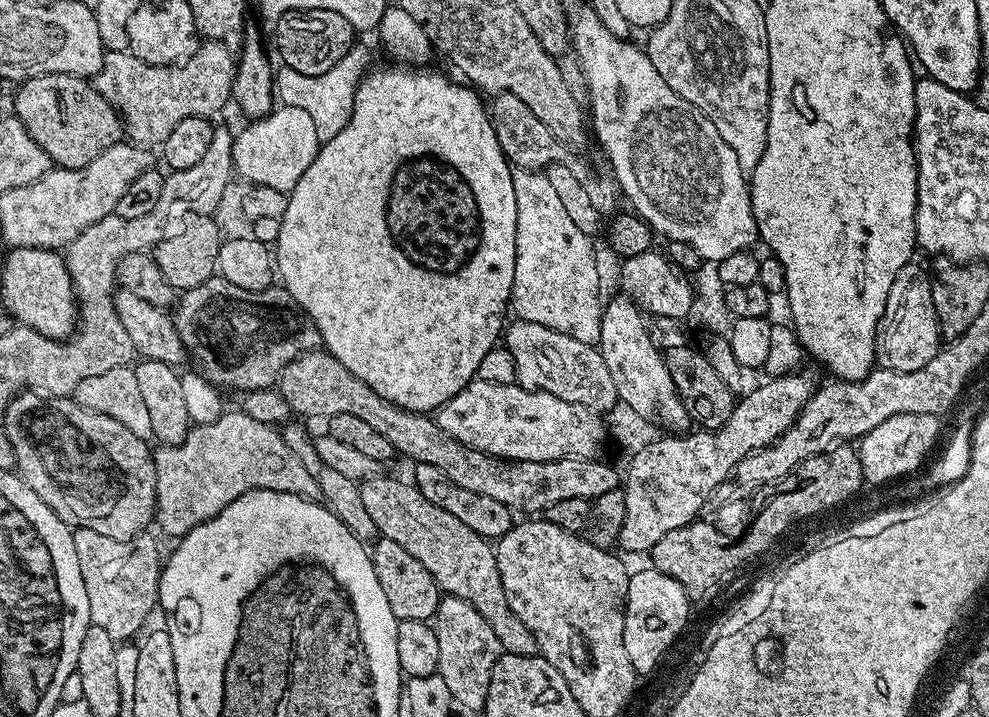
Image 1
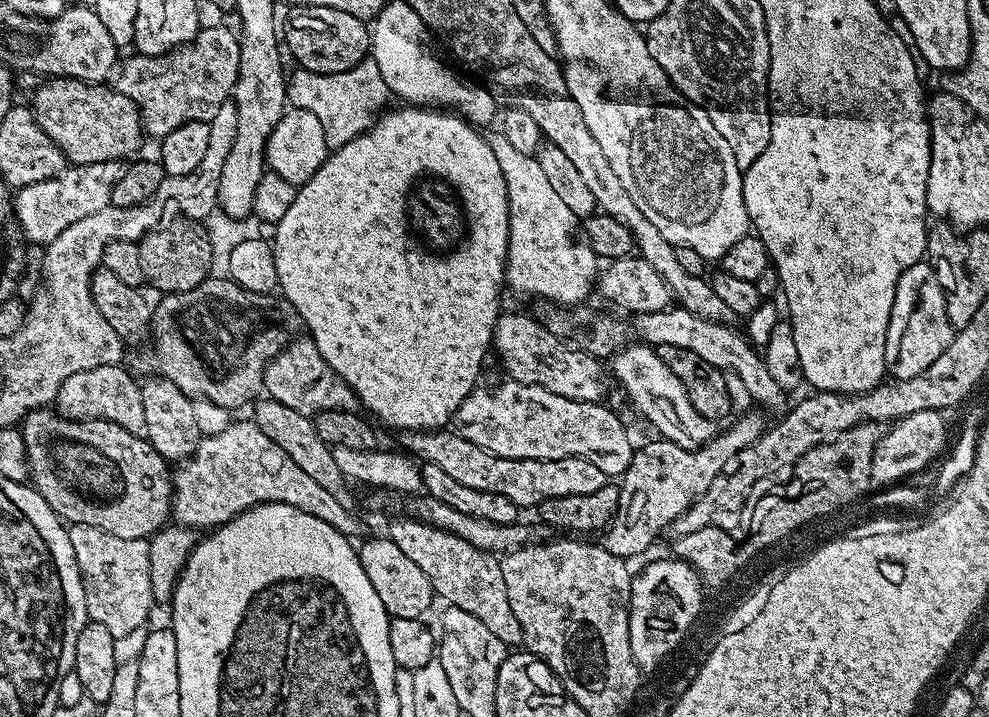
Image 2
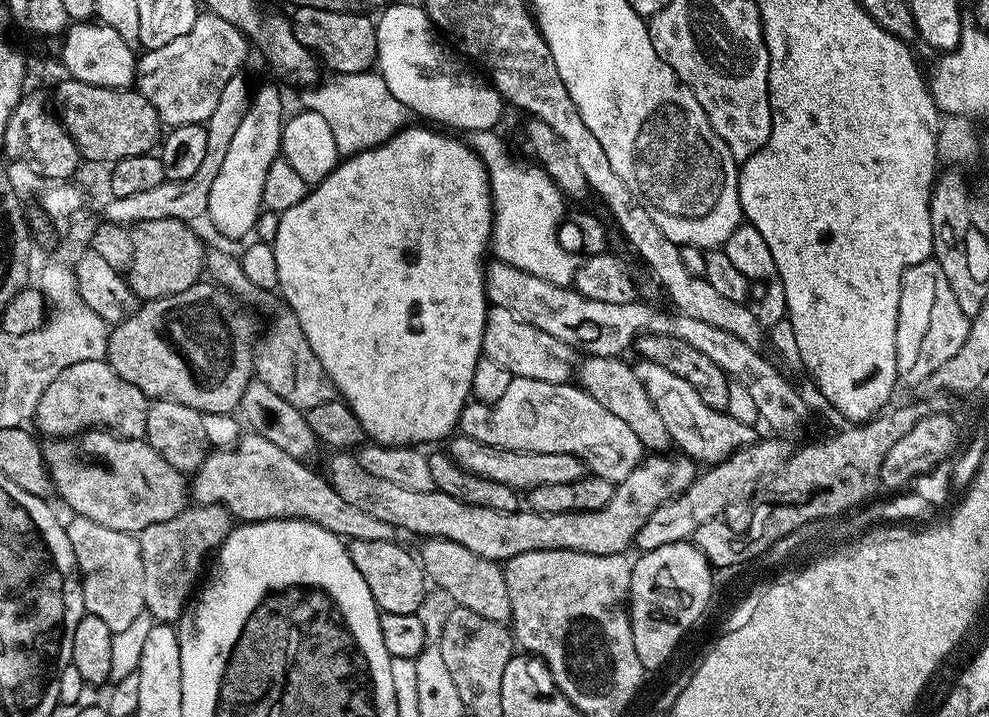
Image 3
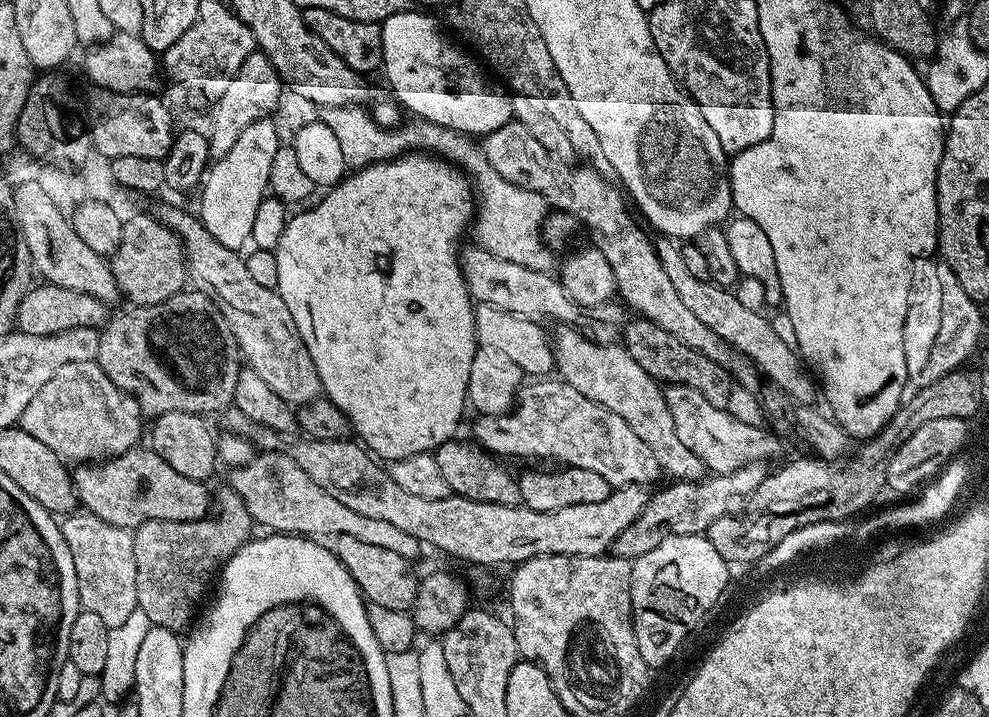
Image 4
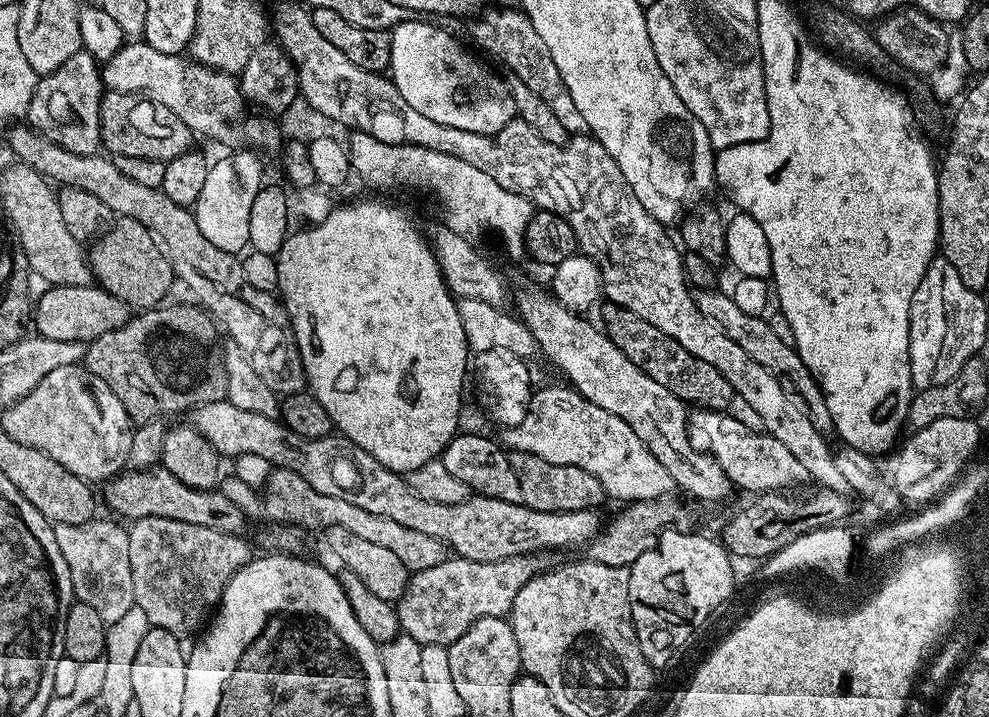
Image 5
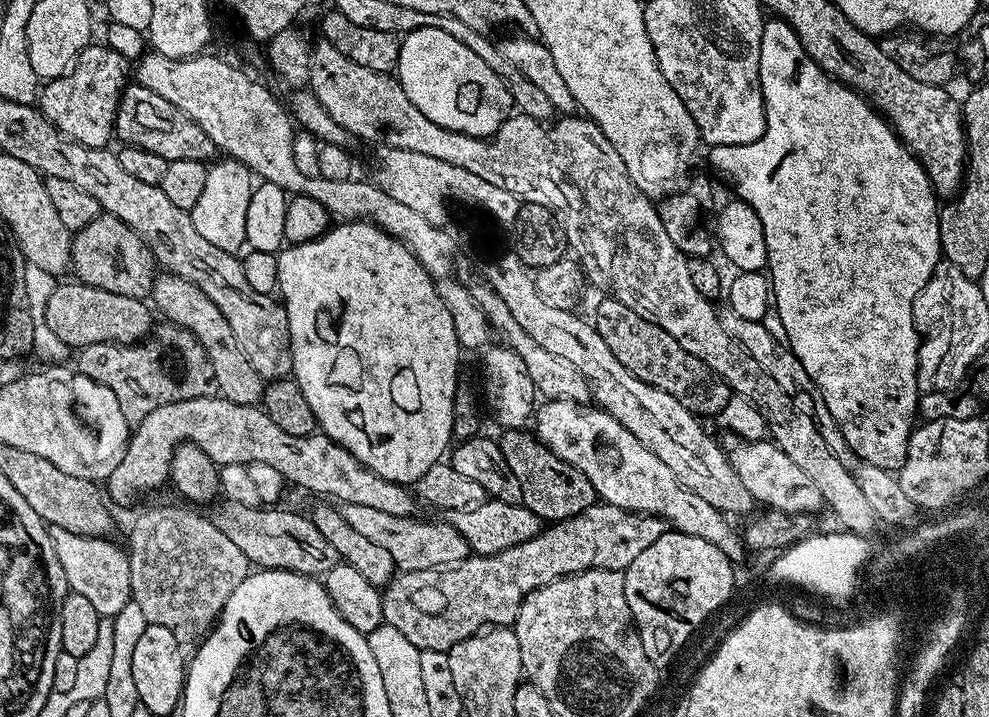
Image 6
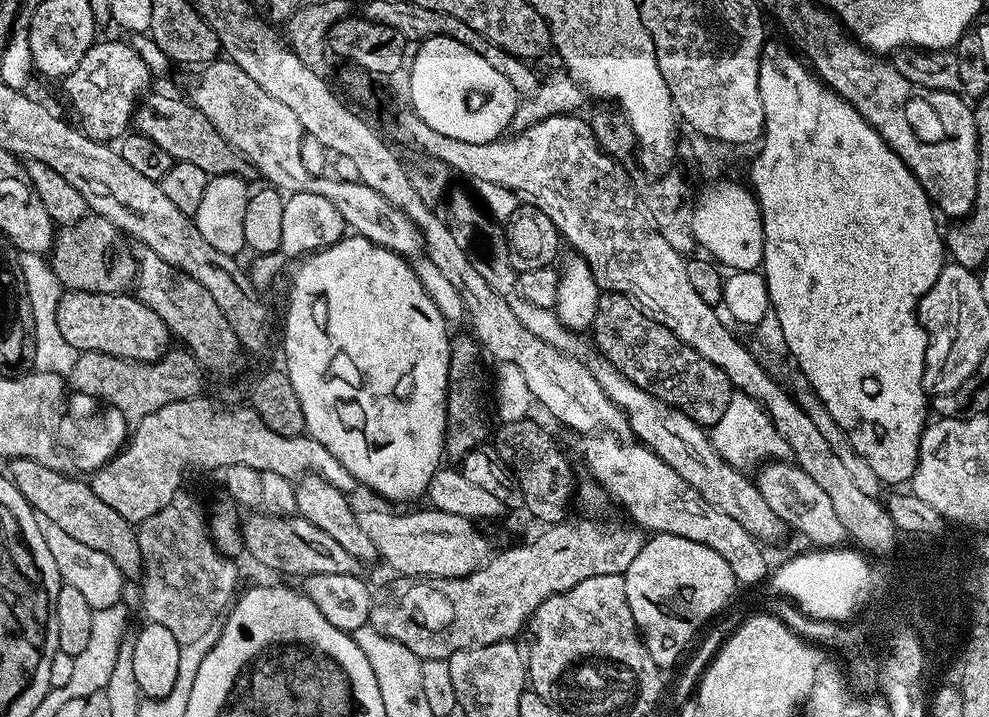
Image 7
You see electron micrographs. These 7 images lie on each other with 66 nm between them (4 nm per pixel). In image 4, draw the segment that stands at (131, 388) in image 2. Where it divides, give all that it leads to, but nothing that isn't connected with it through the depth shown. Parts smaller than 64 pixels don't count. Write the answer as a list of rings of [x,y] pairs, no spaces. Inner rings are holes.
[[[91,360],[90,362],[64,364],[62,370],[58,370],[54,374],[54,378],[50,378],[50,382],[46,382],[46,386],[42,386],[42,390],[38,390],[38,394],[34,394],[30,406],[26,406],[26,410],[22,410],[18,424],[19,427],[26,430],[26,434],[30,434],[33,438],[38,438],[38,442],[50,446],[50,450],[54,450],[54,454],[61,460],[92,462],[97,458],[117,456],[126,450],[137,447],[141,443],[140,420],[142,421],[142,413],[138,402],[134,402],[134,398],[130,394],[121,392],[118,386],[114,386],[114,382],[110,382],[110,378],[106,378],[106,374],[96,365],[95,360]]]

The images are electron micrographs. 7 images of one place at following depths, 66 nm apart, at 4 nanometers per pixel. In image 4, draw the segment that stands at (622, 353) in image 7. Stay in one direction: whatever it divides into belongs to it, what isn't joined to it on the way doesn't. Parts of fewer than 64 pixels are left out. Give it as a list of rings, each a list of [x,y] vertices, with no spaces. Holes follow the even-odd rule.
[[[643,318],[632,319],[624,325],[622,346],[628,351],[630,358],[634,358],[634,362],[638,362],[642,370],[646,370],[646,374],[665,385],[681,384],[698,390],[706,398],[706,402],[710,402],[710,406],[727,409],[734,381],[721,364],[686,346],[686,342],[674,338],[674,334],[662,330],[662,326]]]

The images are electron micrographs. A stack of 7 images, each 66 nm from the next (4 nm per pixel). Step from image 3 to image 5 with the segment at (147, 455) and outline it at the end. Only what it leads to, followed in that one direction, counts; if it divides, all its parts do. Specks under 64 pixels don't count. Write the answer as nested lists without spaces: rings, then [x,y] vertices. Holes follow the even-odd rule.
[[[163,466],[121,471],[107,481],[106,488],[108,488],[109,506],[117,512],[117,514],[115,513],[117,517],[125,516],[125,518],[120,518],[128,522],[133,522],[140,518],[172,518],[175,521],[210,527],[211,530],[225,532],[230,535],[239,536],[244,532],[245,514],[242,510],[238,510],[238,506],[234,506],[234,502],[230,502],[226,498],[226,494],[222,494],[218,490],[194,489],[191,486],[186,486],[181,479],[174,478],[174,475],[170,474]]]

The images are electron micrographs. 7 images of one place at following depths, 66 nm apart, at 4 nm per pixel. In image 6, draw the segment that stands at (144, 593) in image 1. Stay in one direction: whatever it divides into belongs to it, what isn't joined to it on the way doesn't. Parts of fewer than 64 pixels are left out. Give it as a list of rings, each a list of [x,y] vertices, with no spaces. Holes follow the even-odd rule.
[[[48,525],[50,542],[54,542],[54,554],[62,562],[62,574],[66,574],[69,589],[83,594],[98,610],[101,618],[111,618],[122,610],[132,599],[130,562],[128,553],[123,547],[115,544],[115,539],[103,536],[79,536],[62,530],[62,526]]]

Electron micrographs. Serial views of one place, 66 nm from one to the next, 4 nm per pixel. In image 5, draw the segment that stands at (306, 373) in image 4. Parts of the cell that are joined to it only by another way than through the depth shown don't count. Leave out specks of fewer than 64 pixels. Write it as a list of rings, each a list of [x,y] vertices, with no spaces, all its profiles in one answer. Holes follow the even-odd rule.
[[[16,122],[7,129],[8,148],[19,163],[33,168],[38,175],[60,186],[75,186],[102,198],[117,217],[125,216],[142,222],[160,241],[160,246],[172,263],[177,281],[180,280],[197,296],[195,299],[214,317],[221,329],[228,331],[227,339],[242,346],[250,366],[258,378],[281,397],[292,396],[306,388],[304,367],[288,309],[273,293],[250,286],[243,273],[241,261],[213,245],[199,230],[195,215],[189,209],[170,202],[158,188],[142,186],[126,178],[122,170],[107,155],[83,156],[47,140],[27,123]]]

